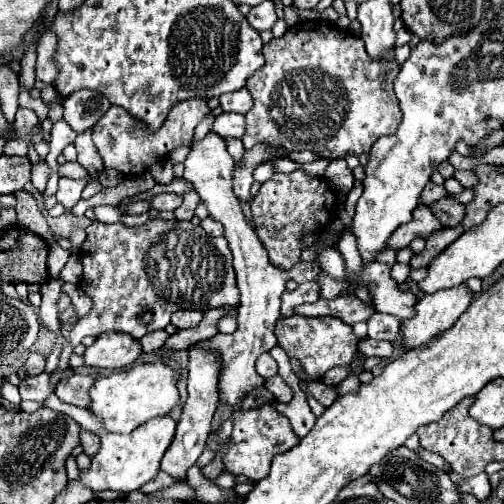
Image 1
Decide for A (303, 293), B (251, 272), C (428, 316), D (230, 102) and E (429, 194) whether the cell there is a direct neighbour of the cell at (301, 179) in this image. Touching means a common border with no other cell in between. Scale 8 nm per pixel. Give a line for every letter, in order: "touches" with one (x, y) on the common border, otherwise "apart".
A: apart
B: touches (268, 254)
C: apart
D: apart
E: apart

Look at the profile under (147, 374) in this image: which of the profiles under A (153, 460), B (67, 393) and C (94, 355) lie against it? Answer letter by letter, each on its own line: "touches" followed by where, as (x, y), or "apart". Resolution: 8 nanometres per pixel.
A: touches (122, 432)
B: touches (88, 393)
C: touches (123, 367)

